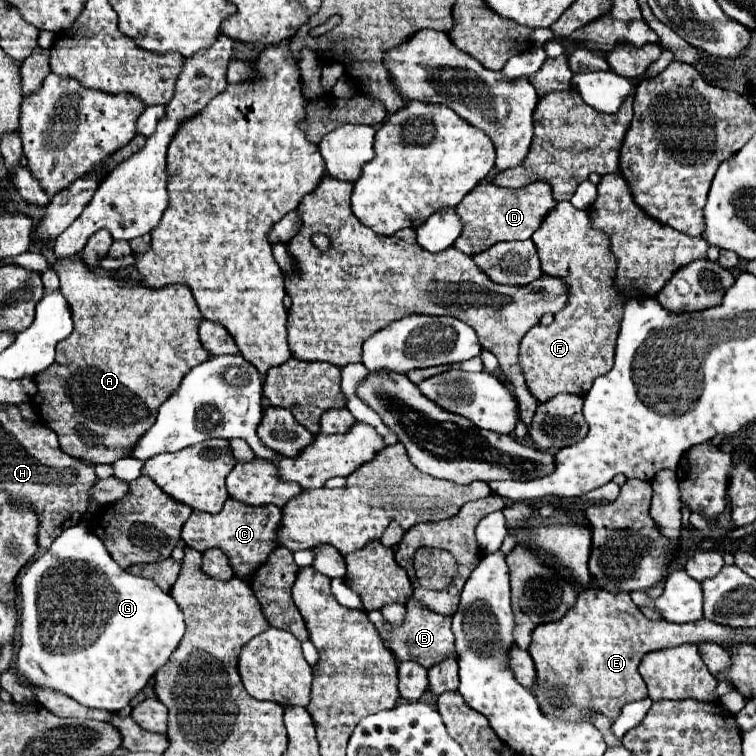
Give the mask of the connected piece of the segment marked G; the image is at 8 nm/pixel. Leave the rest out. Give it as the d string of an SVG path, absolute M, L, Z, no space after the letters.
M77 524L71 526L67 530L61 532L61 536L51 544L51 548L47 552L43 552L39 558L35 558L25 574L19 580L19 592L21 592L21 620L19 620L19 630L21 630L21 646L17 652L17 660L15 660L15 670L19 674L19 678L33 688L43 688L43 690L53 690L53 692L61 692L73 700L77 700L83 706L89 708L105 708L111 712L117 712L121 708L125 708L129 704L129 700L143 690L143 686L147 684L147 680L161 668L167 664L169 656L175 652L177 644L181 642L183 634L185 634L185 624L183 624L183 614L177 608L177 604L173 602L173 598L165 592L159 590L159 586L153 580L141 578L141 576L133 576L127 570L119 568L117 562L113 562L113 558L109 556L109 552L105 550L101 538L97 538L95 534L89 532L89 528L85 524Z

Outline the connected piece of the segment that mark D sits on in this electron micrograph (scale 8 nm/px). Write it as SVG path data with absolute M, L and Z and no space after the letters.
M485 180L477 186L477 190L465 196L461 206L457 206L463 230L453 246L469 256L475 256L501 240L529 240L553 206L555 200L551 196L551 186L545 182L531 182L523 188L503 188L495 186L493 180Z

